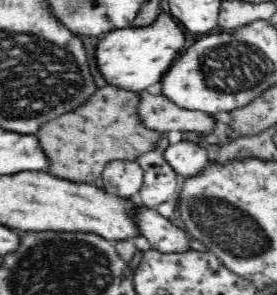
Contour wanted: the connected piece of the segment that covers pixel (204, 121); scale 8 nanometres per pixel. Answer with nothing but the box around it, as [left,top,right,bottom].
[142,94,216,138]

